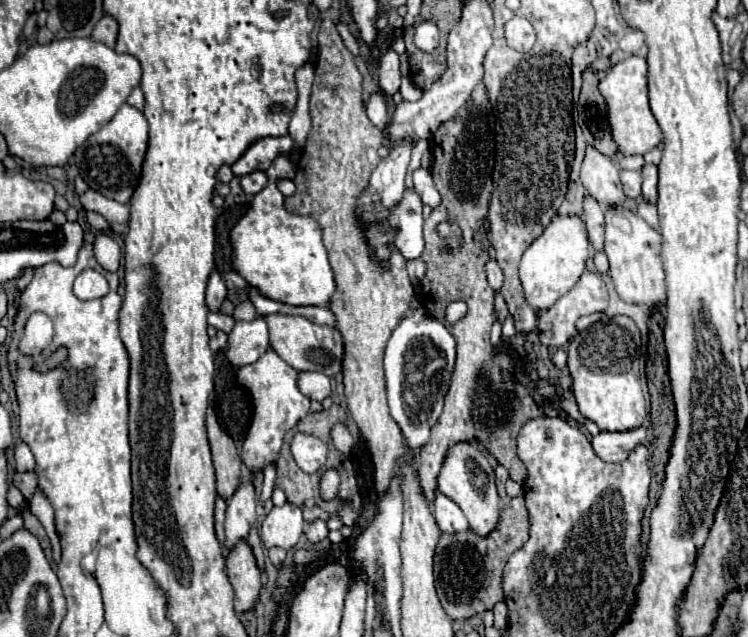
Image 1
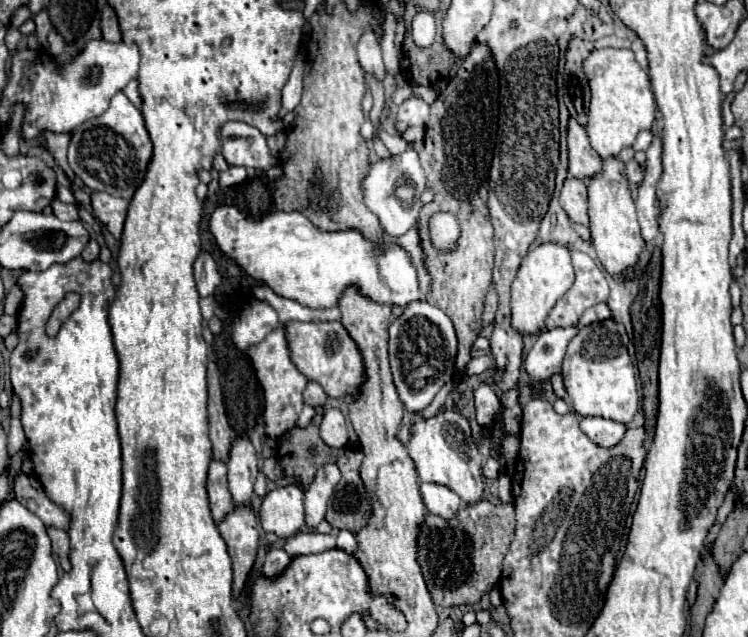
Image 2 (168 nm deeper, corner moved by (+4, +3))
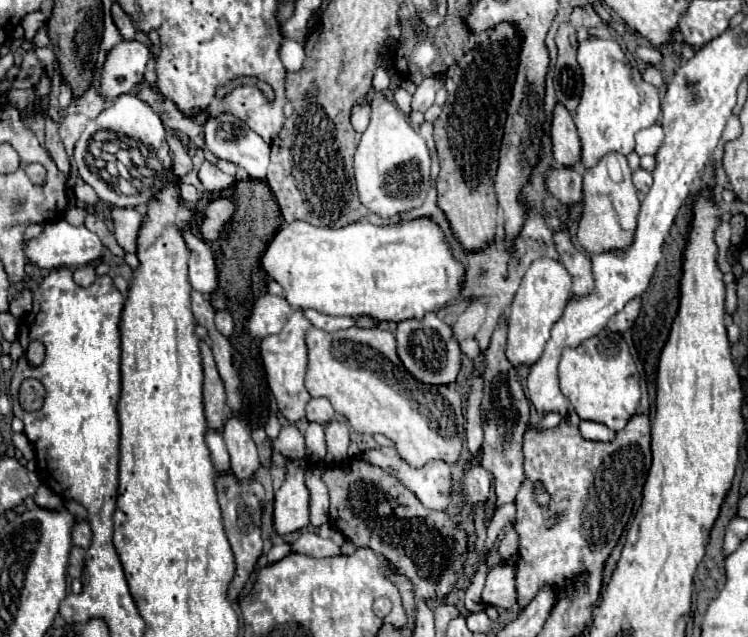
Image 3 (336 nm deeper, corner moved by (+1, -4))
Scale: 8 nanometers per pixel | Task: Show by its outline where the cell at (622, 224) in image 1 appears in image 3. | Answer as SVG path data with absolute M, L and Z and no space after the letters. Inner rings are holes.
M607 153L599 163L583 173L583 203L585 211L579 221L577 239L585 251L601 253L605 249L625 249L633 241L633 229L637 227L639 199L637 189L631 183L631 169L627 157L621 153Z

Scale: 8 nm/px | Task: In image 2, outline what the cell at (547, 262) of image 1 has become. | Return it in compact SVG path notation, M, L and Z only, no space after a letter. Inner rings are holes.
M542 242L532 246L524 256L512 284L512 326L522 334L536 334L544 330L544 318L554 308L554 302L572 286L574 270L570 248L558 242Z

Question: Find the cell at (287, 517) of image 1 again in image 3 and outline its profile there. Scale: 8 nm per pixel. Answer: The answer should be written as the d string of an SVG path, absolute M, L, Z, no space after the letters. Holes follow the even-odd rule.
M297 459L287 465L281 489L275 493L275 531L279 535L293 533L309 525L309 491L305 487L307 461Z

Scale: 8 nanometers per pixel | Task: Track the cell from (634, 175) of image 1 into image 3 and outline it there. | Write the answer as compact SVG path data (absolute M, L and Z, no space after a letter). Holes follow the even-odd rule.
M639 169L637 173L633 173L633 185L635 185L641 193L647 193L647 191L651 189L651 185L653 185L651 173L645 171L645 169Z

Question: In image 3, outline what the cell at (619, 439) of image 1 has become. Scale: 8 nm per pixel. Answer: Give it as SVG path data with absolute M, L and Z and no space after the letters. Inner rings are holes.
M581 421L579 431L581 431L583 439L591 439L591 441L611 441L615 437L615 431L611 431L609 427L605 427L601 423L595 423L595 421Z

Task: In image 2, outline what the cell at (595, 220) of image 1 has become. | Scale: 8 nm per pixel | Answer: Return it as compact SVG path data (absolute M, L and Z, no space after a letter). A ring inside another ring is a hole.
M566 178L562 194L560 194L560 204L576 224L588 226L588 222L590 222L590 216L588 216L588 188L586 188L584 180Z

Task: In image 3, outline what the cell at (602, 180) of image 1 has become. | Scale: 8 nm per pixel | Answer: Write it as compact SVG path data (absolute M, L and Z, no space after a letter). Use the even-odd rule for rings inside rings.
M557 103L551 121L551 145L555 165L575 165L581 157L581 143L571 113Z

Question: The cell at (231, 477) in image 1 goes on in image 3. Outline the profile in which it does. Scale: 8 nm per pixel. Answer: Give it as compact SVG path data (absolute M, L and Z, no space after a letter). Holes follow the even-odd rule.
M205 341L199 343L201 349L201 359L203 359L203 403L205 403L205 419L209 423L211 429L221 429L221 425L225 423L225 405L227 405L227 397L225 397L225 387L223 381L217 373L215 361L213 361L213 353L209 349L209 345Z

